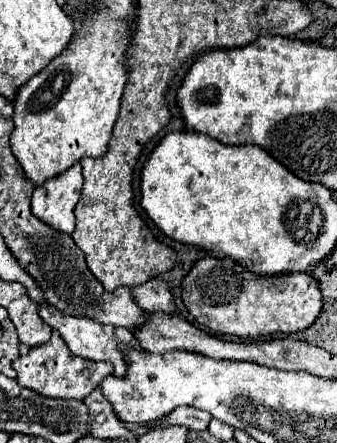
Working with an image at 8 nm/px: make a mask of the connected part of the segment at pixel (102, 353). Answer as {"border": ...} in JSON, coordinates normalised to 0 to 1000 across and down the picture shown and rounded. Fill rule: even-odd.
{"border":[[[125,688],[119,693],[119,716],[160,743],[172,743],[172,752],[184,756],[184,765],[196,770],[196,779],[208,783],[208,792],[231,806],[249,806],[249,810],[273,810],[273,815],[326,815],[338,819],[338,851],[368,851],[374,847],[374,833],[380,833],[380,819],[368,810],[368,797],[350,779],[380,779],[380,783],[404,783],[404,788],[421,788],[409,779],[409,765],[398,761],[392,747],[380,747],[374,738],[338,738],[338,734],[303,734],[279,720],[261,720],[261,716],[208,716],[208,711],[184,711],[172,698],[160,693],[136,693]]]}

